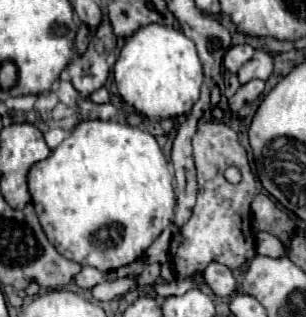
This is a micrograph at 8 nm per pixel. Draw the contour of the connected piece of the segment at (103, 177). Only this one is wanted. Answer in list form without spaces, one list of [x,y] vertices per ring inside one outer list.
[[[83,120],[55,150],[51,150],[49,158],[37,162],[29,170],[29,192],[41,228],[57,252],[67,260],[103,272],[139,260],[163,228],[171,224],[177,202],[173,172],[167,168],[157,140],[147,130],[103,120]]]

